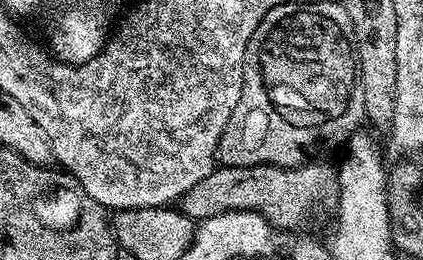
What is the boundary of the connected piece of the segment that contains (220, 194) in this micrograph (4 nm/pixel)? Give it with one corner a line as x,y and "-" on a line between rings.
311,160
300,166
224,166
219,165
200,184
192,184
180,199
180,209
191,220
211,218
226,210
254,210
263,214
270,225
282,230
302,226
321,210
337,211
338,171
326,162

